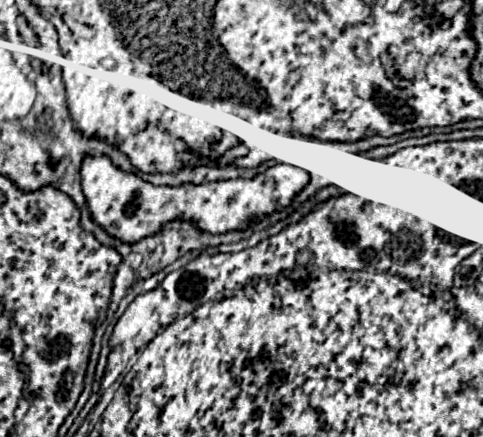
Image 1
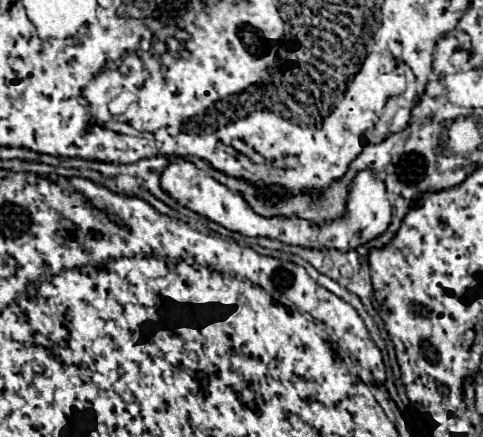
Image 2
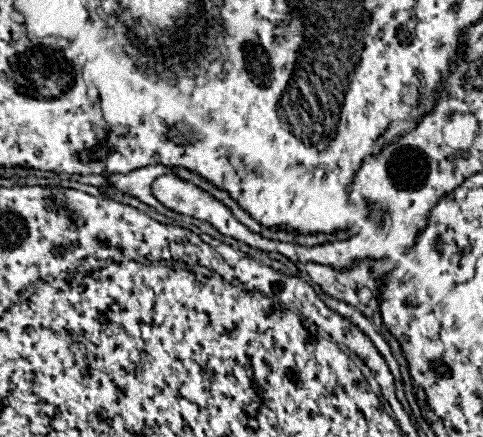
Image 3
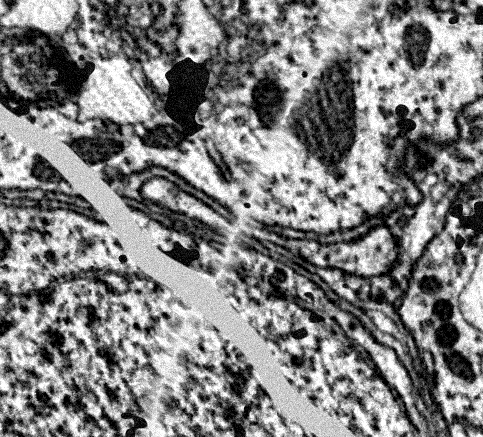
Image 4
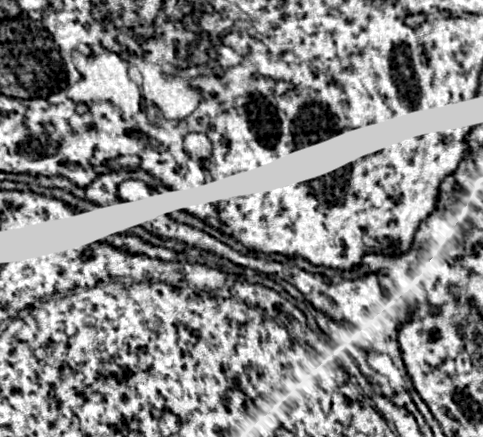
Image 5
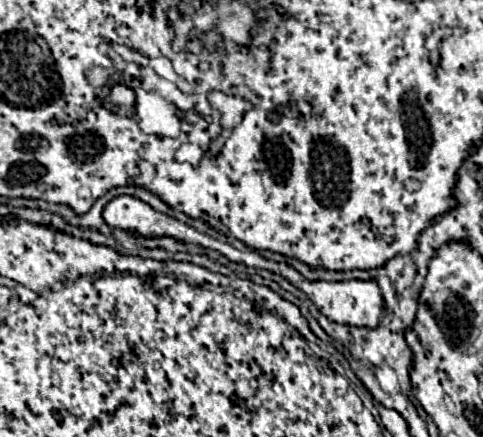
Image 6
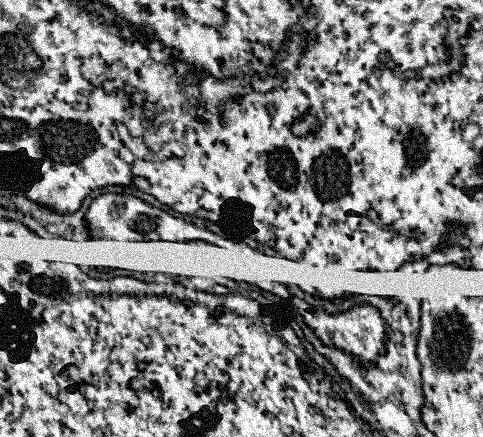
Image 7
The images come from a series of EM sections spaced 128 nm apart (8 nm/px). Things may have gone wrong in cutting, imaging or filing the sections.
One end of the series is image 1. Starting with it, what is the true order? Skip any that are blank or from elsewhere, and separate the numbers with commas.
1, 2, 3, 4, 5, 6, 7

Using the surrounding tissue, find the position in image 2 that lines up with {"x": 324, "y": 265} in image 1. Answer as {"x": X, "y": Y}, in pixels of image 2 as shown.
{"x": 153, "y": 253}

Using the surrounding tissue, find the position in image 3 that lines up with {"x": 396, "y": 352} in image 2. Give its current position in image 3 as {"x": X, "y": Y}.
{"x": 399, "y": 354}

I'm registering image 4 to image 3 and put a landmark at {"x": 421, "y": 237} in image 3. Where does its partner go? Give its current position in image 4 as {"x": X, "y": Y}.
{"x": 436, "y": 225}

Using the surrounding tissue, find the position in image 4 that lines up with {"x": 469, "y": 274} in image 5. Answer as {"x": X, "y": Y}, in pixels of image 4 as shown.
{"x": 476, "y": 251}

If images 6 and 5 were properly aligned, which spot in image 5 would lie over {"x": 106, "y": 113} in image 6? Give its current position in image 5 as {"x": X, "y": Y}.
{"x": 99, "y": 101}

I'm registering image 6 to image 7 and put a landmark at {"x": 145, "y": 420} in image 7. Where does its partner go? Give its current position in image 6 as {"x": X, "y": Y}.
{"x": 145, "y": 409}

